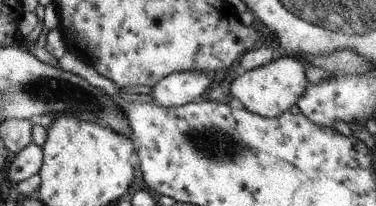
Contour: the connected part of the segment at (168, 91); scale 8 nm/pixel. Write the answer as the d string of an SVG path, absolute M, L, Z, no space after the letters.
M204 71L174 72L151 87L154 101L164 107L180 107L202 99L215 73Z

